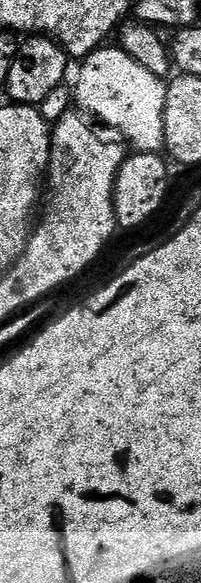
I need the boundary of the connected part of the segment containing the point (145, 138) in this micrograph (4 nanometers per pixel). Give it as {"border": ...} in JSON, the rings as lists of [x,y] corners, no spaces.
{"border":[[[104,45],[92,51],[79,67],[76,99],[80,108],[92,113],[122,136],[138,153],[157,154],[165,146],[165,101],[167,82],[154,76],[119,46]]]}

